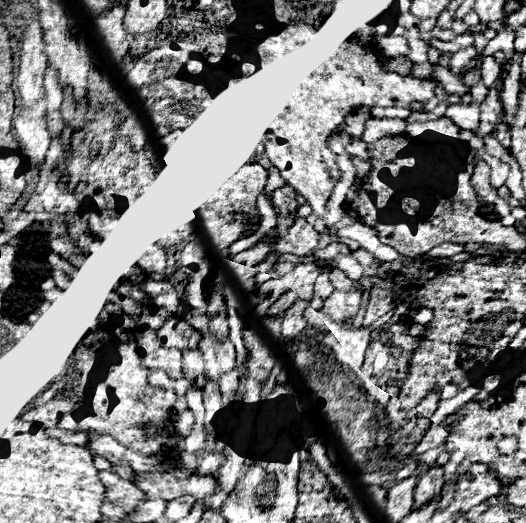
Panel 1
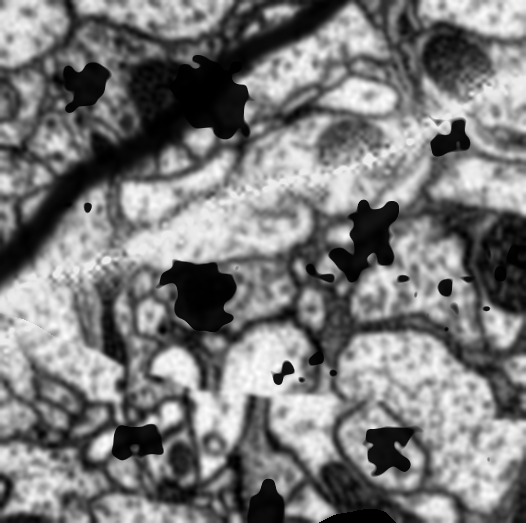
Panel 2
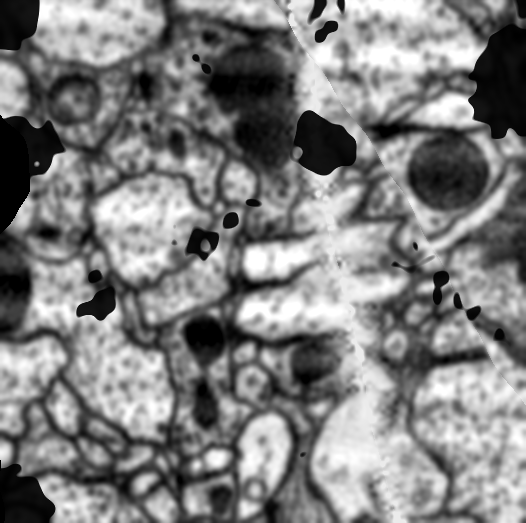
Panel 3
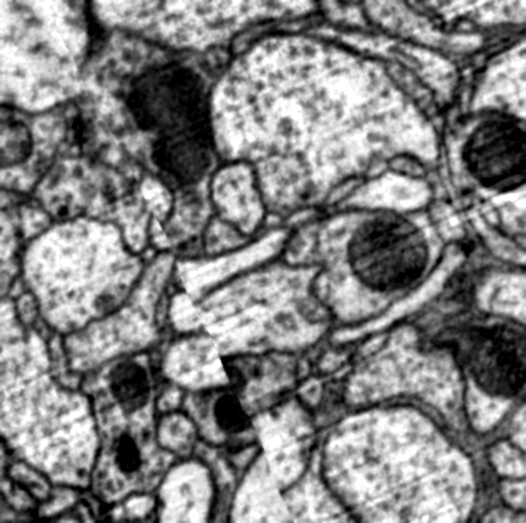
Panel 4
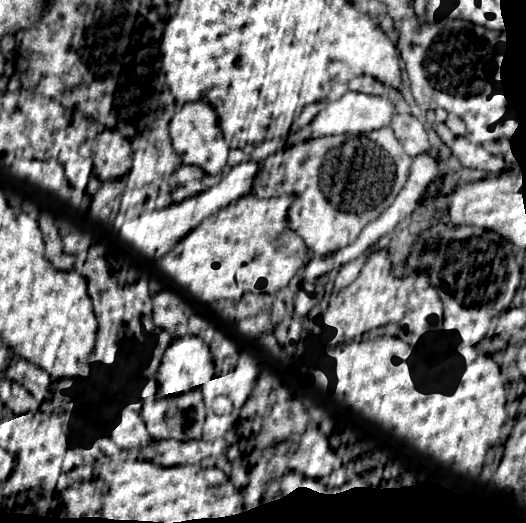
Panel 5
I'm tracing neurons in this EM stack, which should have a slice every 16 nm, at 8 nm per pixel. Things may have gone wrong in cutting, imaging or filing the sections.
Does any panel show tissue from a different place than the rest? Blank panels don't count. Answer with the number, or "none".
1

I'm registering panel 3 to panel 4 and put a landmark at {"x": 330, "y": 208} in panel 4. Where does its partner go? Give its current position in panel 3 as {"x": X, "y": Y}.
{"x": 389, "y": 128}

